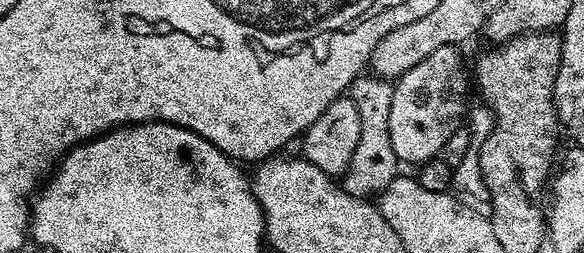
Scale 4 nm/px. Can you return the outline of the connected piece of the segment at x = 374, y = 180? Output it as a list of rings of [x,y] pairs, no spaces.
[[[361,76],[352,83],[350,97],[357,105],[361,132],[357,148],[354,149],[352,162],[342,178],[346,192],[359,198],[379,195],[393,180],[398,177],[398,159],[394,152],[394,144],[390,144],[390,105],[388,90],[393,86],[391,81],[375,76]]]

